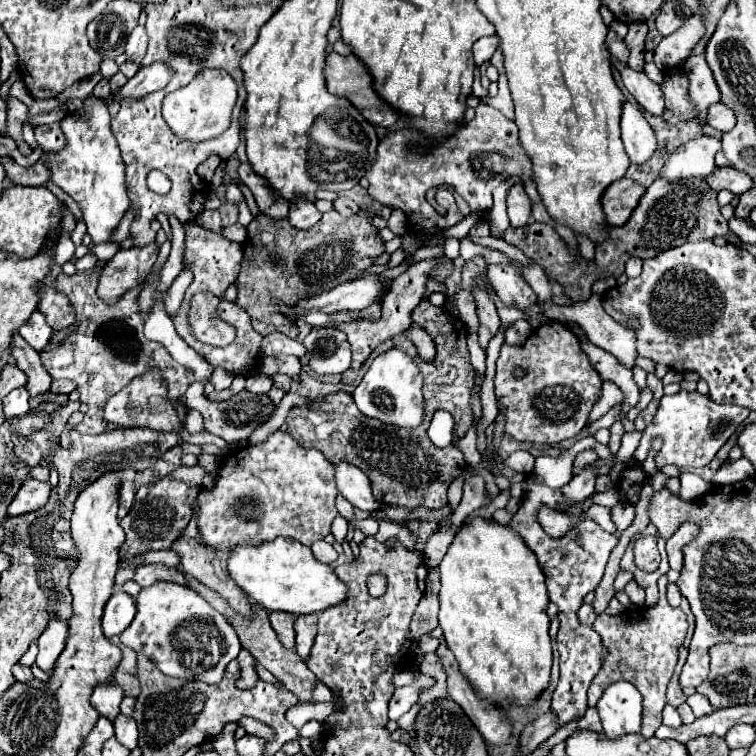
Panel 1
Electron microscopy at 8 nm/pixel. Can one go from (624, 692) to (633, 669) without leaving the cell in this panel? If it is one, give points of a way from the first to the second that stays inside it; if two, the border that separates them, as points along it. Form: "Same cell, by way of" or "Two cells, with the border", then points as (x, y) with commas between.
Two cells, with the border (596, 708), (599, 698), (602, 697), (604, 691), (612, 683), (617, 683), (618, 681), (631, 683), (641, 693), (643, 699), (641, 734)

